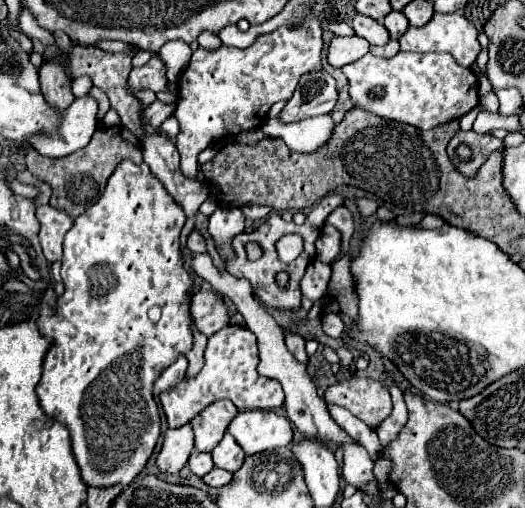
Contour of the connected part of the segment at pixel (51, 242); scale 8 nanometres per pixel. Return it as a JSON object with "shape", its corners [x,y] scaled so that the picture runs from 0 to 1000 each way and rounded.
{"shape":[[[93,402],[70,409],[70,433],[78,437],[78,484],[86,496],[86,508],[93,516],[116,512],[120,492],[120,465],[139,449],[139,429],[128,417],[116,417]]]}

